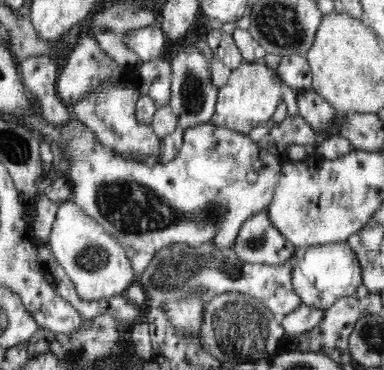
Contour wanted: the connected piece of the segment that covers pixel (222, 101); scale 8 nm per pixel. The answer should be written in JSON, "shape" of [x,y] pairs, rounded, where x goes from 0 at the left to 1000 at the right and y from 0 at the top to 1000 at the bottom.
{"shape":[[[633,165],[622,184],[604,189],[589,227],[568,241],[565,278],[557,308],[544,324],[557,341],[617,354],[620,359],[648,362],[651,351],[677,335],[690,335],[708,319],[719,286],[734,265],[750,270],[750,259],[773,276],[768,251],[753,232],[745,232],[734,214],[716,197],[716,189],[690,178],[688,168]]]}

